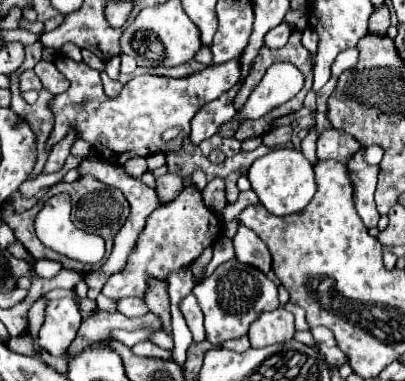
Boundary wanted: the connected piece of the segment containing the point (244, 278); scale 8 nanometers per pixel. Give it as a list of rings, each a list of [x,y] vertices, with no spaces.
[[[237,259],[225,261],[223,267],[215,269],[211,277],[193,287],[193,293],[201,305],[205,315],[205,331],[207,341],[213,345],[221,345],[229,339],[237,339],[247,333],[249,323],[253,323],[263,311],[273,311],[279,307],[277,287],[267,279],[265,273],[251,265],[243,265]]]

